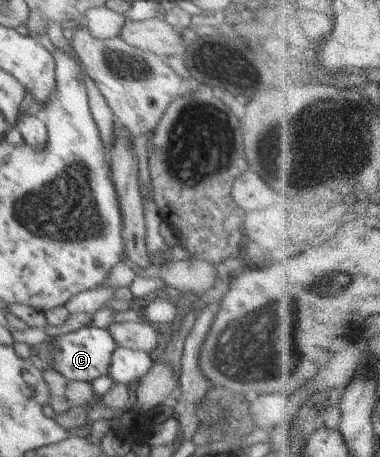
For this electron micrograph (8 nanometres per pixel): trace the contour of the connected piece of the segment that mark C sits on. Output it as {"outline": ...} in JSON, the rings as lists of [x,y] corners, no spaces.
{"outline":[[[85,326],[77,331],[62,334],[57,336],[51,343],[48,353],[50,354],[50,367],[46,366],[48,369],[53,369],[57,373],[60,373],[65,379],[69,381],[80,381],[84,383],[91,383],[94,379],[97,379],[103,375],[108,375],[108,370],[110,367],[111,357],[113,351],[116,349],[117,345],[115,341],[111,338],[111,335],[105,329],[99,329],[99,327],[88,327]]]}

